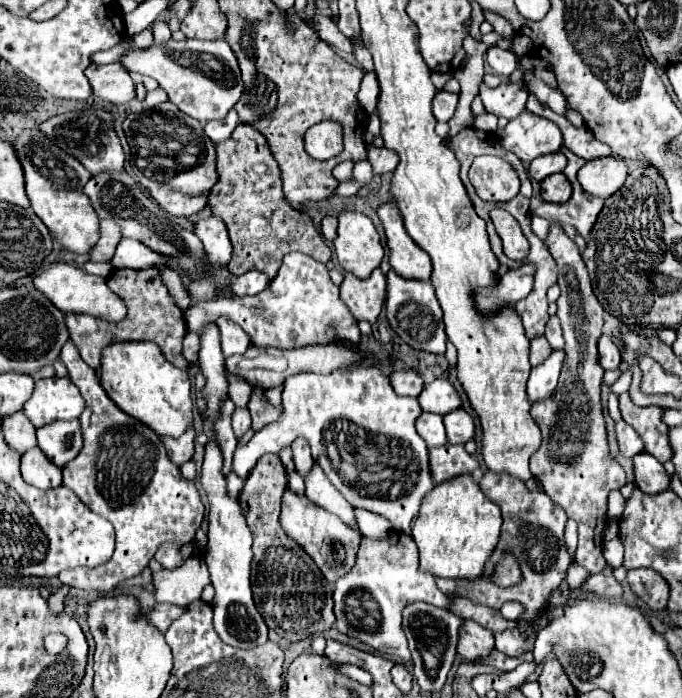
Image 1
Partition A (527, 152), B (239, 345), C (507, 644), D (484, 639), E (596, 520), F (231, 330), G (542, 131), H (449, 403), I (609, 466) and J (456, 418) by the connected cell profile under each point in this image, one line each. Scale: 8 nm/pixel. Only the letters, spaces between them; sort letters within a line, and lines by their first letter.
A G
B F
C
D
E I
H
J

